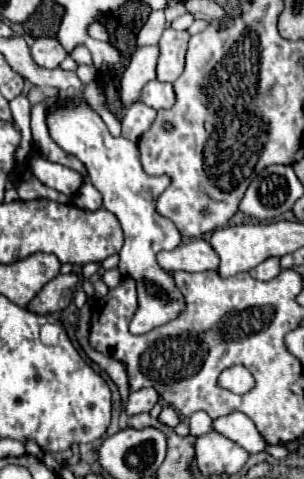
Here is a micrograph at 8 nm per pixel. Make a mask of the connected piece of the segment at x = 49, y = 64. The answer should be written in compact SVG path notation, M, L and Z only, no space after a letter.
M37 38L30 51L33 60L43 68L57 68L67 56L67 52L56 38Z

